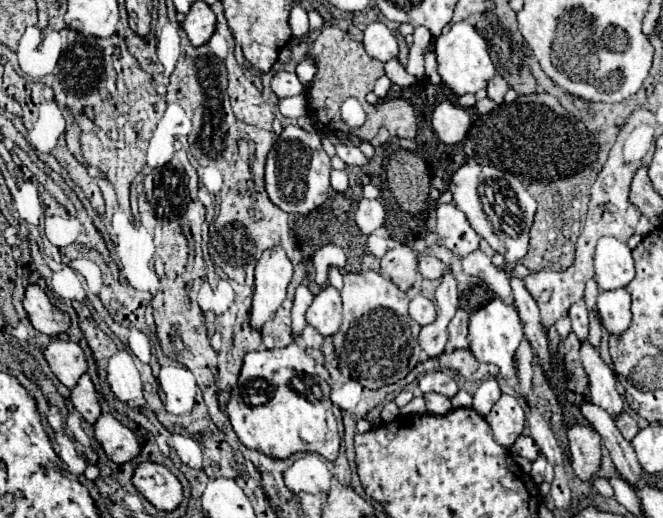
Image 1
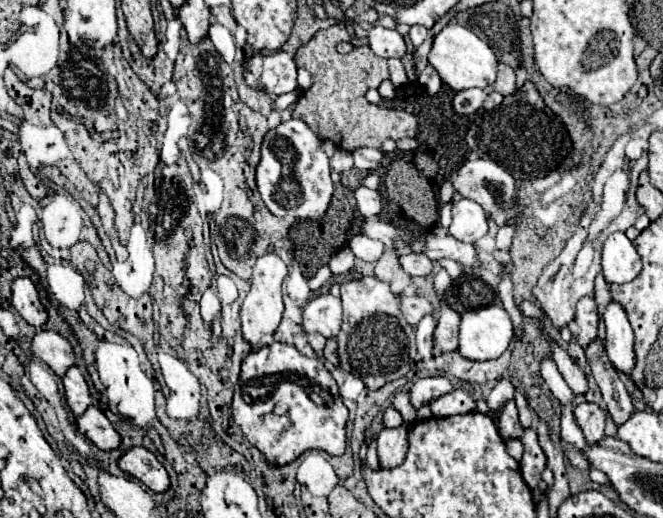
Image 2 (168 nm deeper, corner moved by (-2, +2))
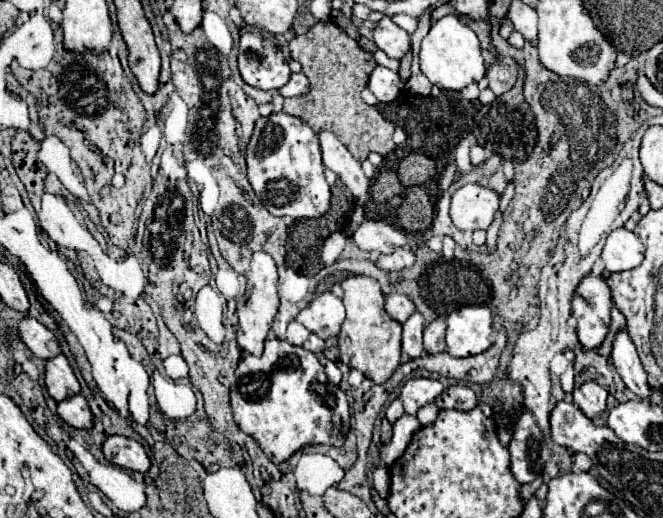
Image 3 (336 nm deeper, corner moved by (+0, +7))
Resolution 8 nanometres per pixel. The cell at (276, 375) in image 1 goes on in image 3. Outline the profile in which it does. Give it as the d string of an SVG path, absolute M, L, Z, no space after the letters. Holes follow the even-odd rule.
M266 339L264 353L260 357L254 357L250 353L242 355L236 367L234 387L230 389L230 407L238 427L246 431L250 437L254 437L264 455L276 465L290 459L304 445L322 443L342 447L346 433L350 429L350 405L344 391L340 391L340 387L336 385L334 389L330 389L324 367L312 351L290 345L282 339Z

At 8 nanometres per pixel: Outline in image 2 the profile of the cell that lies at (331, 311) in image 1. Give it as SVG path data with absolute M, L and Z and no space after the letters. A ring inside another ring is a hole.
M320 294L312 298L304 308L304 330L318 332L324 338L334 338L340 332L342 324L342 306L340 298L334 298L332 294Z

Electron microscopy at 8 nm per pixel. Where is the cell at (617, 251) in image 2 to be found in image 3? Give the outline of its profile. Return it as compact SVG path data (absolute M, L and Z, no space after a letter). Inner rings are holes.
M620 227L606 237L606 245L602 249L602 261L606 263L606 269L610 273L630 271L638 267L642 259L644 259L644 247L632 231Z

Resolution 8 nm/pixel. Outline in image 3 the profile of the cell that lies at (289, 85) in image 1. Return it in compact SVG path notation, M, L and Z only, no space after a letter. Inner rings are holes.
M240 31L240 53L238 69L242 79L256 89L272 91L288 83L292 71L282 55L282 51L272 43L262 39L258 33Z

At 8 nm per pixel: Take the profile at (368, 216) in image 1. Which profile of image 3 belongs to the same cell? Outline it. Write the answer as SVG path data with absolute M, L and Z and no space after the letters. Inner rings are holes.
M322 131L318 133L318 137L320 137L324 165L342 179L342 183L354 195L356 203L364 207L370 201L370 181L366 179L360 163L350 155L350 151L338 141L334 133Z

